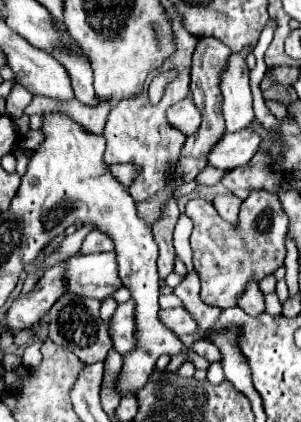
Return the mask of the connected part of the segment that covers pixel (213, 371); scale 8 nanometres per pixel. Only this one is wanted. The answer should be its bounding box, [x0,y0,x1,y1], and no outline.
[207,362,226,385]

